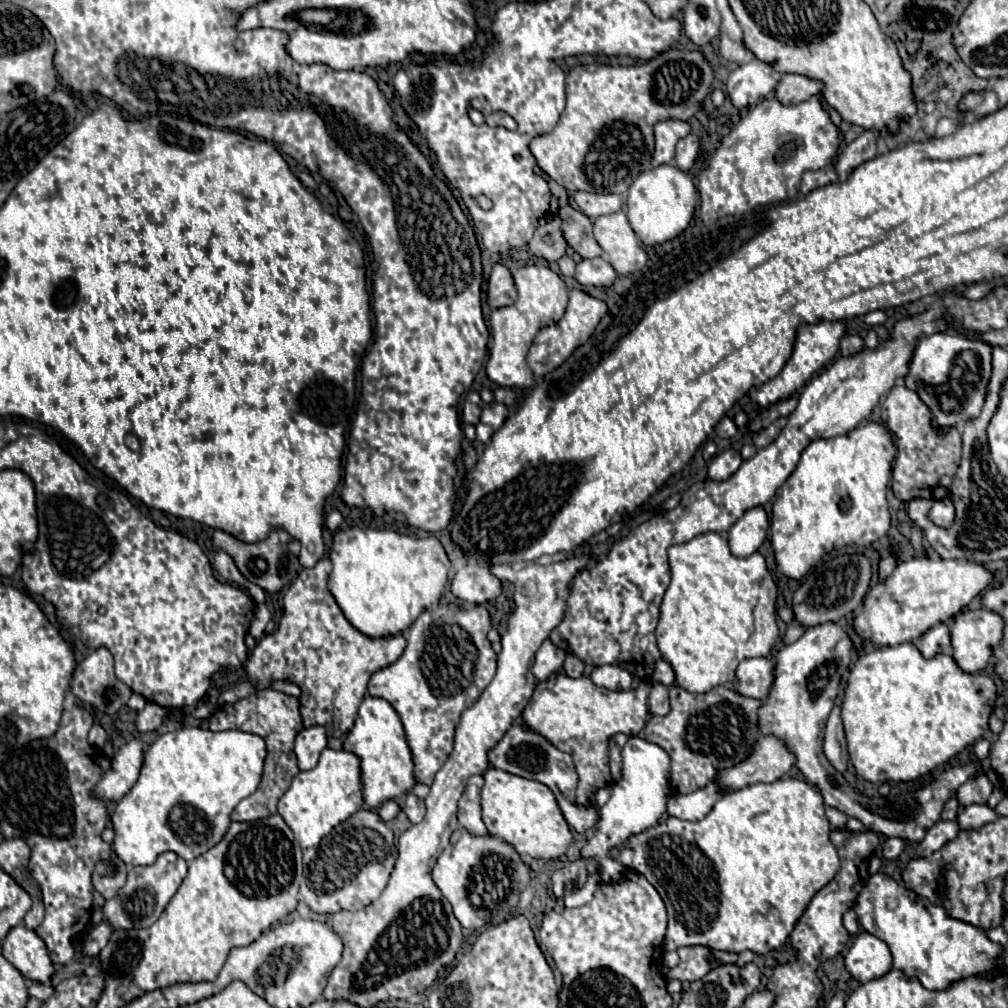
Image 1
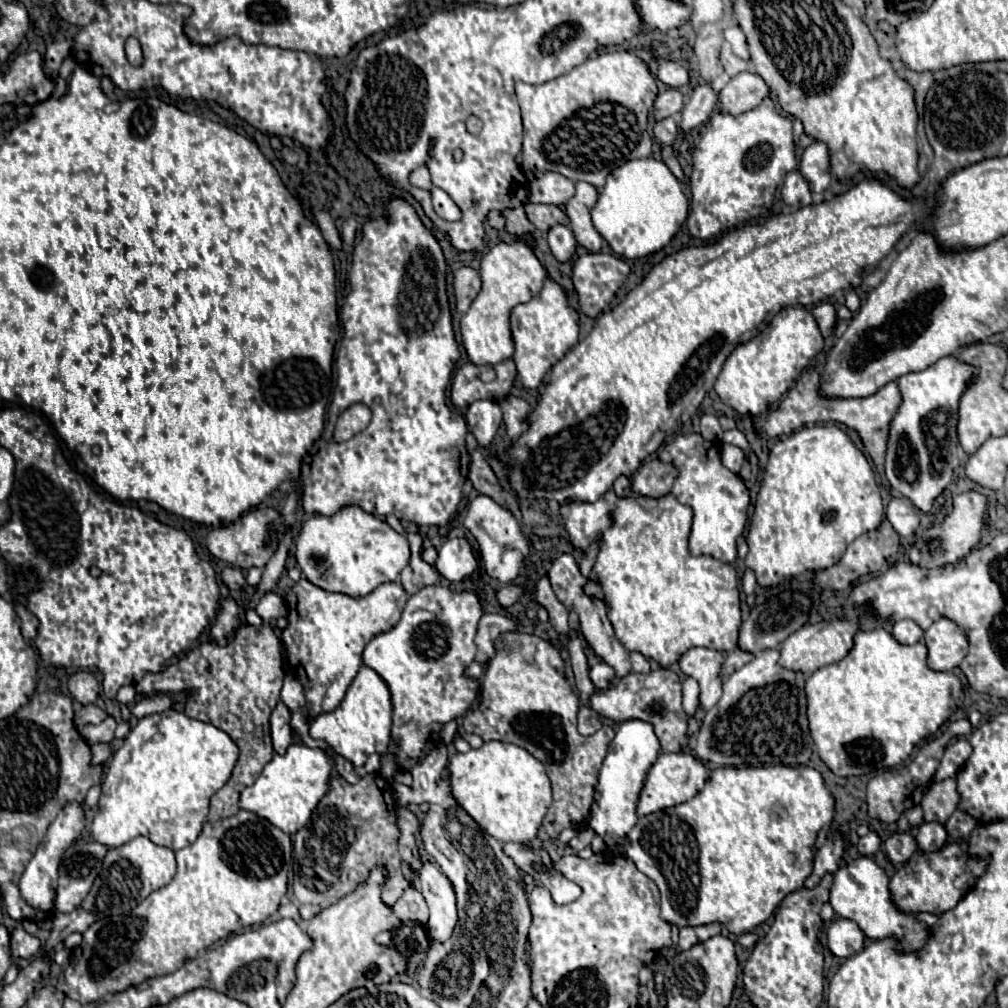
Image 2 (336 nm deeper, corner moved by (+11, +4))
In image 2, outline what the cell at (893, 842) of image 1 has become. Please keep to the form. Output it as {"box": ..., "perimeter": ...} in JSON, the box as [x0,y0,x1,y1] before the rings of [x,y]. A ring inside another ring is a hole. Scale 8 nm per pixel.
{"box":[857,832,881,856],"perimeter":[[[869,832],[867,836],[859,838],[857,850],[859,850],[859,854],[861,854],[861,856],[873,856],[873,854],[879,850],[879,846],[881,846],[879,836],[877,836],[875,832]]]}

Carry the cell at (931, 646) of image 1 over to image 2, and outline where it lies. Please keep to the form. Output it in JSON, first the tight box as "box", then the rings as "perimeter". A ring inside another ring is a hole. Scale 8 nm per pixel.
{"box":[891,620,923,644],"perimeter":[[[901,620],[891,628],[891,634],[901,644],[917,644],[923,636],[923,630],[913,620]]]}

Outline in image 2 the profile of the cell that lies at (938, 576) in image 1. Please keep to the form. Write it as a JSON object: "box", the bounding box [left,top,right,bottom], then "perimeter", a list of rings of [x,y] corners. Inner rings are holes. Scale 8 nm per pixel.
{"box":[779,620,857,676],"perimeter":[[[829,620],[829,622],[803,626],[801,630],[793,632],[793,636],[789,636],[789,640],[785,640],[785,644],[779,646],[779,654],[781,654],[779,664],[787,670],[801,672],[801,674],[809,676],[823,666],[843,660],[853,646],[855,632],[857,632],[857,624],[851,620]]]}

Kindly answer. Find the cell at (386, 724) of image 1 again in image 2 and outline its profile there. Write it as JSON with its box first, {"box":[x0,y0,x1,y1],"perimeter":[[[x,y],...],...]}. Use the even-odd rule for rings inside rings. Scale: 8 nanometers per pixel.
{"box":[311,666,393,766],"perimeter":[[[361,666],[345,698],[333,712],[321,712],[311,720],[311,738],[325,740],[337,754],[351,760],[355,766],[363,766],[371,754],[383,754],[391,742],[391,716],[393,704],[385,680],[369,666]]]}

